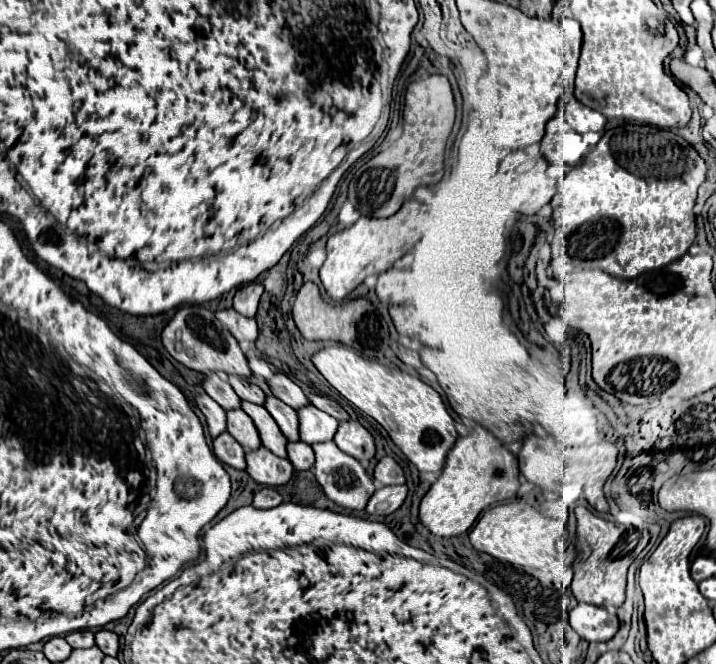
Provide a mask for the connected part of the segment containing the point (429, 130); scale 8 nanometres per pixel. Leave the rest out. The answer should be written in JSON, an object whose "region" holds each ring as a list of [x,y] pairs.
{"region":[[[429,76],[413,82],[405,94],[403,108],[403,134],[387,150],[379,152],[367,162],[355,164],[349,172],[347,200],[369,218],[387,218],[411,198],[417,186],[431,186],[443,176],[445,142],[455,122],[455,100],[451,84],[445,76]]]}

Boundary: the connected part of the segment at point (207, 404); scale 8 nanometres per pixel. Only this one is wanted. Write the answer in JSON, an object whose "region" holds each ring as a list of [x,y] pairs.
{"region":[[[201,394],[195,398],[199,410],[203,412],[205,420],[207,420],[207,426],[209,426],[209,432],[213,438],[217,438],[219,434],[223,434],[227,430],[227,416],[225,416],[225,410],[211,398],[207,398],[207,394]]]}

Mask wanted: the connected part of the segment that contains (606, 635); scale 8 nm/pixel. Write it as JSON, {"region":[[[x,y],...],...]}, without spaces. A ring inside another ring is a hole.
{"region":[[[577,604],[571,612],[571,628],[587,642],[607,642],[619,630],[617,614],[593,604]]]}

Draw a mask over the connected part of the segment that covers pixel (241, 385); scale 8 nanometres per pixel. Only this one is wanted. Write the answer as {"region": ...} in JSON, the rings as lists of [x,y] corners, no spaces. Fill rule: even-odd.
{"region":[[[229,376],[229,384],[233,386],[233,390],[237,392],[237,396],[241,400],[247,400],[247,402],[253,402],[253,404],[263,404],[265,402],[263,390],[255,384],[251,384],[249,380],[245,380],[241,376]]]}

